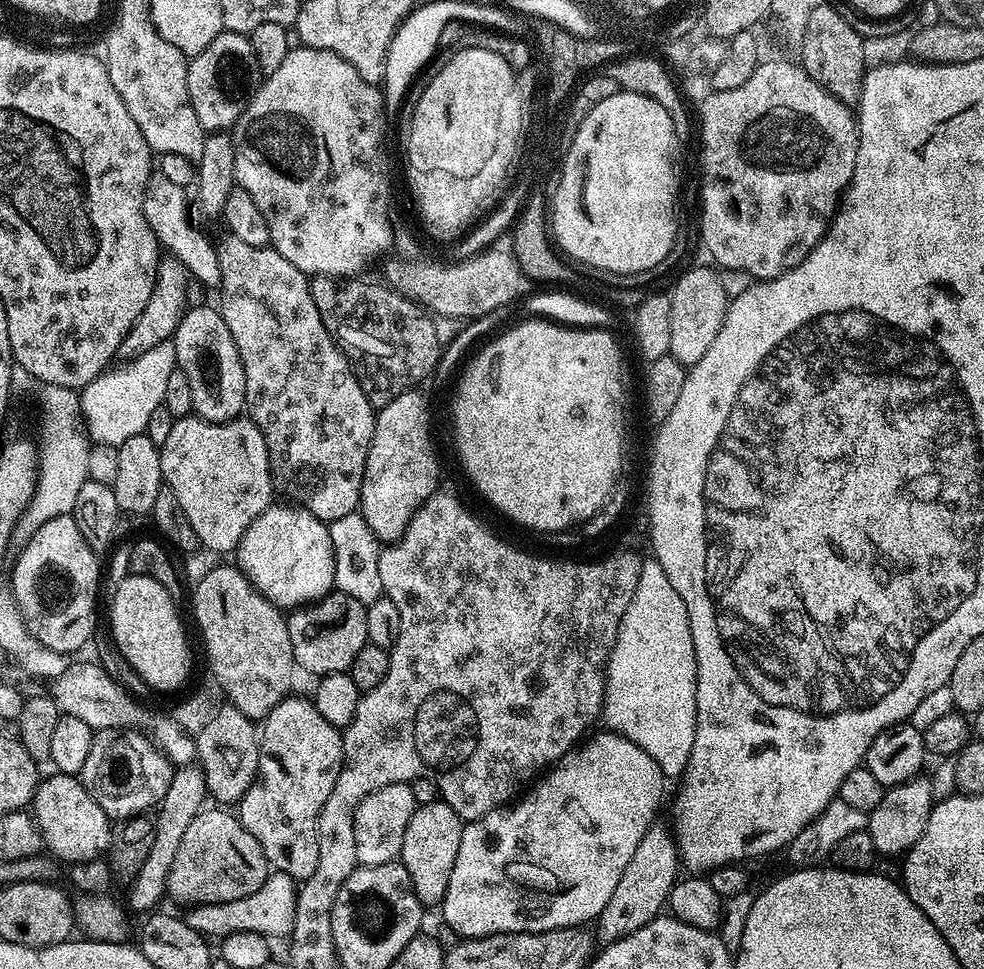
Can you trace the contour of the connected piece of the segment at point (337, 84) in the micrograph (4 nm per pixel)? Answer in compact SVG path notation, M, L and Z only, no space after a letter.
M300 47L298 49L290 49L286 54L286 58L280 65L278 70L267 73L263 77L260 89L252 95L252 101L246 106L246 110L242 114L242 118L236 124L234 131L231 133L234 142L234 170L236 171L236 183L239 187L246 190L246 194L250 194L250 198L254 198L254 203L258 205L258 210L262 210L262 218L266 218L266 230L270 230L270 244L278 250L278 254L282 254L282 258L286 258L286 262L290 262L294 266L298 266L298 270L302 270L305 276L315 278L318 276L334 276L337 278L352 278L367 266L371 260L382 255L384 251L392 248L392 224L393 217L388 217L388 199L392 196L392 180L388 177L388 160L384 157L384 112L386 113L386 105L384 102L384 93L377 85L366 82L366 78L362 78L362 74L358 74L358 70L354 70L354 66L350 66L350 62L346 62L346 58L342 58L338 54L334 54L330 50L318 50L317 48Z

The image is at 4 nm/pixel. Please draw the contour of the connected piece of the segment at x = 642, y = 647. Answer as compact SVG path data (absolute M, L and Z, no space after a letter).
M655 558L641 563L638 586L606 665L602 724L642 746L666 778L683 777L694 750L696 659L686 606Z

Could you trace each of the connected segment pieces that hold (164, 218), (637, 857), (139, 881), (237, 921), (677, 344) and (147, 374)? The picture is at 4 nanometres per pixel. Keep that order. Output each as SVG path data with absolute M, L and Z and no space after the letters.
M154 172L148 180L147 190L144 192L143 200L143 216L146 218L147 224L150 226L155 238L161 244L161 247L176 260L182 262L186 266L189 275L196 281L203 282L206 286L212 288L219 287L221 280L221 266L218 263L216 247L213 241L209 241L205 236L193 226L190 220L190 212L188 210L188 200L190 204L190 196L187 189L177 186L173 181L169 181L167 177L162 176L158 172Z
M653 822L642 842L638 842L638 850L634 850L630 862L626 862L626 870L622 870L622 878L618 878L618 886L614 886L610 902L606 902L602 914L595 921L594 932L601 945L613 944L626 934L634 934L634 930L642 930L646 922L665 911L670 890L681 875L682 861L673 829L667 823L660 823Z
M190 763L173 771L170 790L166 790L154 816L156 826L154 846L150 846L150 854L146 854L146 862L142 862L142 870L138 870L138 874L127 885L129 904L127 907L133 913L135 913L134 911L140 912L139 914L151 913L159 905L156 903L162 898L165 899L170 878L170 866L174 866L174 854L178 854L178 846L182 843L182 834L186 834L186 826L190 826L190 822L194 822L197 814L204 811L208 799L204 771L199 766Z
M273 871L254 890L254 894L246 894L246 898L238 898L234 902L221 904L198 904L189 907L183 913L186 926L194 926L205 938L223 938L235 932L253 932L269 938L275 936L291 937L294 930L294 914L296 913L297 881L285 872Z
M692 268L685 276L678 277L676 285L670 289L670 355L679 364L691 366L699 362L722 330L728 313L730 292L722 288L721 273L716 272L708 268Z
M167 340L154 346L154 350L146 350L146 354L124 362L121 368L113 367L107 374L94 378L94 382L87 384L79 393L82 424L89 441L92 444L105 444L119 448L122 442L126 442L126 438L134 438L134 434L139 432L147 433L150 414L154 414L154 410L162 407L166 394L166 382L177 366L176 345L172 340Z

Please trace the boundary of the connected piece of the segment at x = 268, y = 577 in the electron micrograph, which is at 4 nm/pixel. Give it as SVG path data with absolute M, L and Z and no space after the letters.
M287 506L267 508L240 540L240 547L234 553L235 563L241 572L245 572L248 580L265 598L281 610L295 610L310 604L315 604L322 597L327 596L334 588L334 552L328 533L328 524L305 508Z

